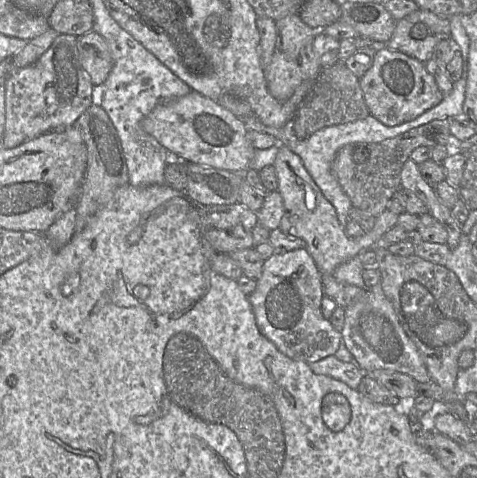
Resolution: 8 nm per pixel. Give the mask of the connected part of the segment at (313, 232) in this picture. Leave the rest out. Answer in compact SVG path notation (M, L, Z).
M280 145L273 166L278 179L278 192L282 196L285 210L279 229L306 242L306 250L322 274L333 275L340 264L382 245L384 234L397 224L398 215L385 210L376 217L371 231L357 239L350 239L335 207L323 195L296 153Z

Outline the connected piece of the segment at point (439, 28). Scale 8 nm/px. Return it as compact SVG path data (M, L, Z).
M418 9L396 22L387 46L425 63L432 58L434 47L448 38L451 38L449 17Z

